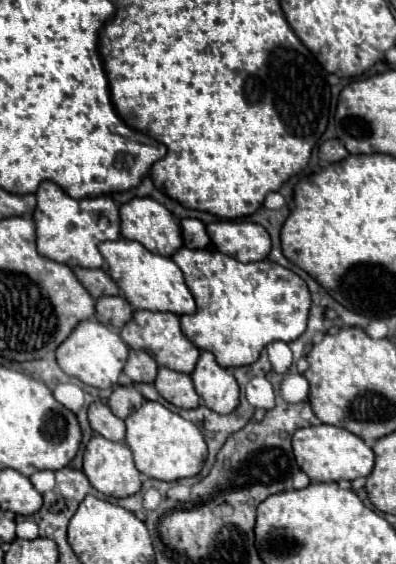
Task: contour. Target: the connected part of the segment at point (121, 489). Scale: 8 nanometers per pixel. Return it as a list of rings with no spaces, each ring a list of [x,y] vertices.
[[[93,435],[83,453],[83,473],[87,475],[89,483],[109,497],[129,497],[141,489],[141,473],[133,463],[133,455],[125,443],[109,441],[101,435]]]

